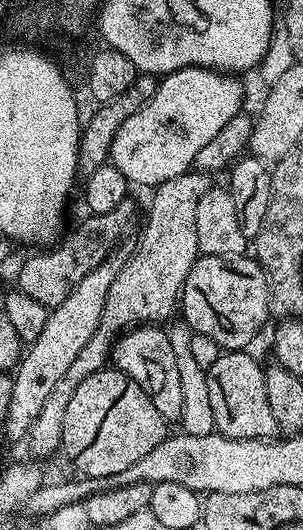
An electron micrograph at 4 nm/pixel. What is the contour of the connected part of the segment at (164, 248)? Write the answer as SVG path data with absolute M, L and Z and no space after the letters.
M191 170L153 189L154 197L146 212L146 225L138 236L134 253L131 251L127 255L124 270L116 274L116 282L112 282L112 290L108 290L96 334L88 338L84 350L80 350L76 362L68 366L64 378L56 382L56 390L48 394L48 402L44 402L40 414L36 414L36 420L25 434L24 445L34 455L31 457L50 456L61 449L64 410L68 410L68 401L72 399L72 394L76 394L76 386L80 386L88 374L96 374L107 367L114 344L122 333L139 326L161 325L161 320L169 321L173 312L175 315L184 282L200 255L196 242L196 206L211 187L212 180L207 173Z

